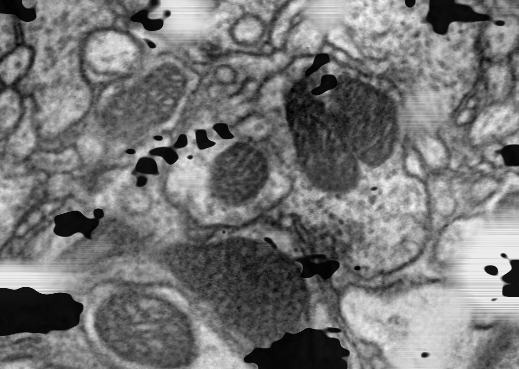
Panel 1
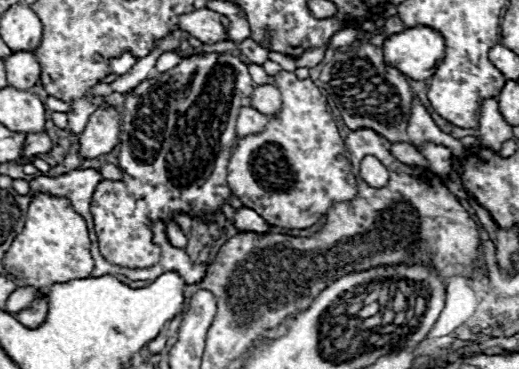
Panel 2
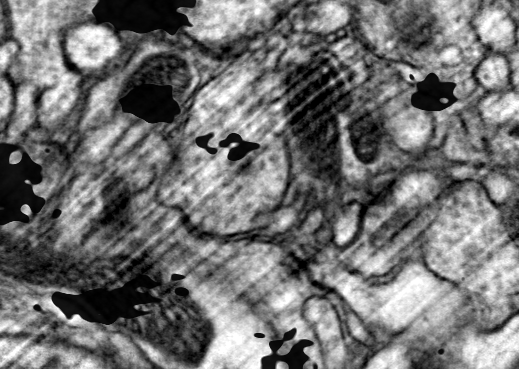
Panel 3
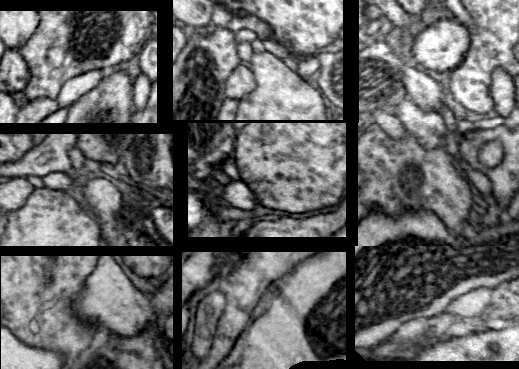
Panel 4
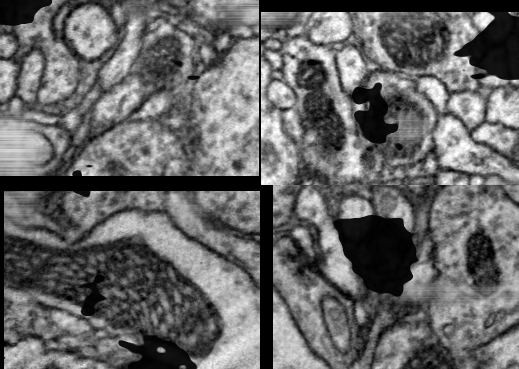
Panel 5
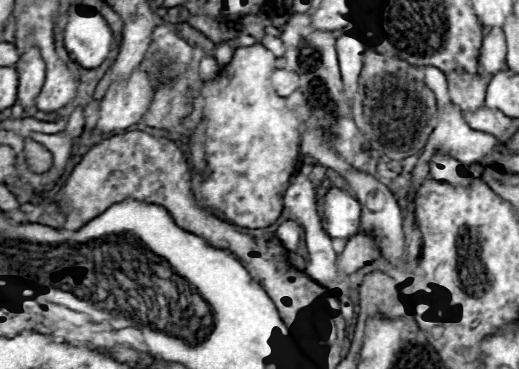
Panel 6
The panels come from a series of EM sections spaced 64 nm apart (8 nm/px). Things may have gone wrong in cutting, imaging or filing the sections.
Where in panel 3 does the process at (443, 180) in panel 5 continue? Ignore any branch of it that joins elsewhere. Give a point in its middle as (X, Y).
(460, 172)

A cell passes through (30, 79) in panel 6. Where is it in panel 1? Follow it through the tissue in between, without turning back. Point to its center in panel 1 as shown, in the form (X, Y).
(20, 145)

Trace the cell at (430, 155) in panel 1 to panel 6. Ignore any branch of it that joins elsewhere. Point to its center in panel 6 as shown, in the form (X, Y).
(402, 111)

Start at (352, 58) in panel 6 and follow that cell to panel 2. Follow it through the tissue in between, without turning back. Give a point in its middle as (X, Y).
(224, 46)

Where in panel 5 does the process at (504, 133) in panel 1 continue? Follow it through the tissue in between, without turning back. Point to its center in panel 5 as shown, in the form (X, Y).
(517, 108)

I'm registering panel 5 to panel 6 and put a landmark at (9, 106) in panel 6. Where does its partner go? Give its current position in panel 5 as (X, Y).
(8, 97)

